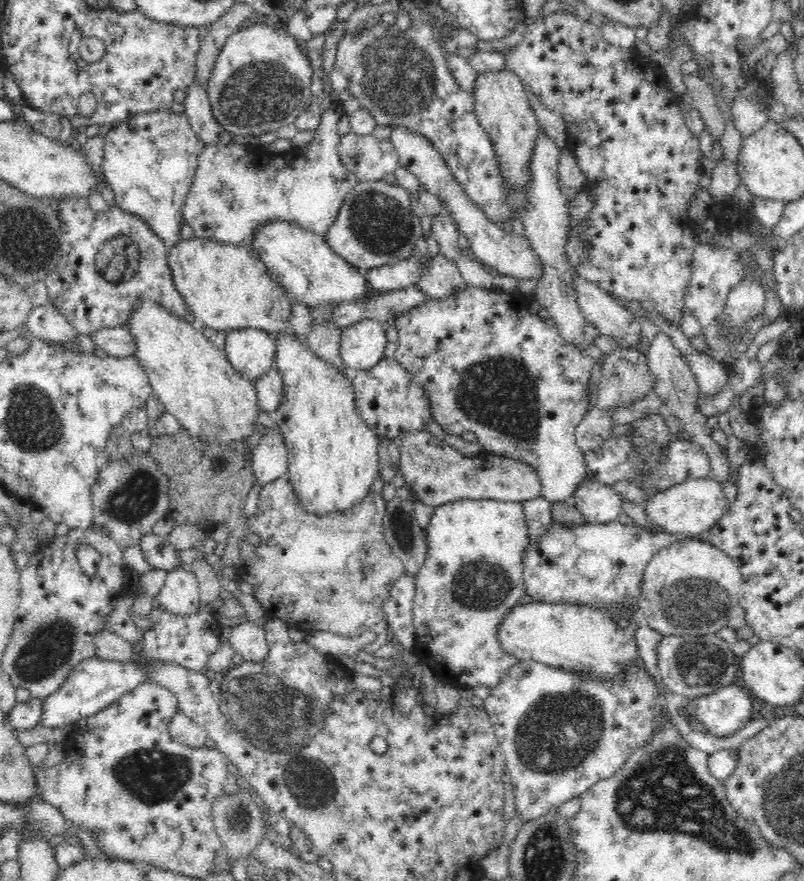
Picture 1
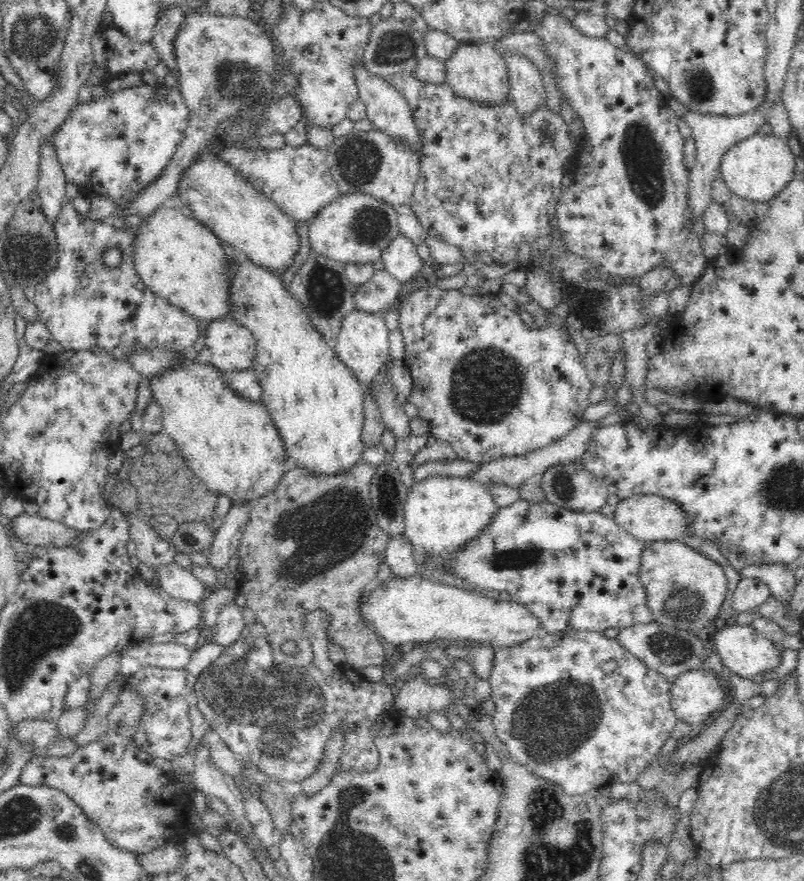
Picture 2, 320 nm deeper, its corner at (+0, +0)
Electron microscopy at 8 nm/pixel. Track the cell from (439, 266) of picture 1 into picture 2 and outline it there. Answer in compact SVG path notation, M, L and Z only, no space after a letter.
M402 233L391 240L390 246L382 252L381 258L385 270L406 286L411 286L411 281L425 263L418 257L417 246Z

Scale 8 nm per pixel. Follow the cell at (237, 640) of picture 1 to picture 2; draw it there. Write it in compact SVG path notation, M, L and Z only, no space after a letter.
M232 601L220 608L215 625L216 631L214 634L208 634L209 639L226 648L239 637L244 625L242 608Z

